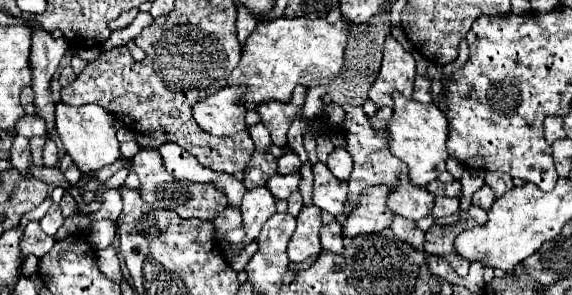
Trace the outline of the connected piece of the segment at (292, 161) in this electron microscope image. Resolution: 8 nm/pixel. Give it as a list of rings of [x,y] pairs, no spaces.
[[[289,152],[285,156],[279,158],[279,166],[277,166],[277,174],[297,174],[301,168],[299,156],[295,152]]]

